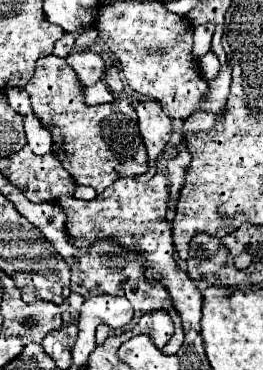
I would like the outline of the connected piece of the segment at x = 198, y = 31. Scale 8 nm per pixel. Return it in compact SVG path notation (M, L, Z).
M212 23L194 27L194 51L192 51L192 55L194 55L196 61L200 61L200 57L210 51L212 33L214 33L214 25Z

